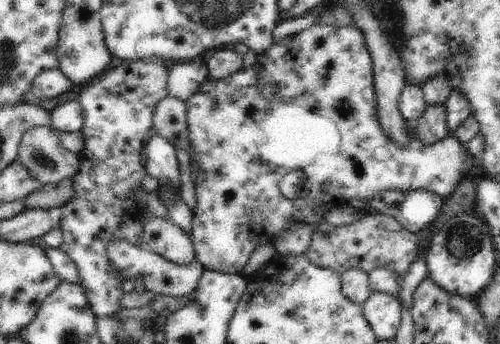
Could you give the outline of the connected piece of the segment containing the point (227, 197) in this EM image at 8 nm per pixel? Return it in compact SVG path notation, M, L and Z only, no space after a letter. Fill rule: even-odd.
M315 23L301 33L289 36L283 41L274 42L265 53L260 53L256 58L257 61L249 69L241 69L227 79L215 81L208 77L203 85L186 101L190 144L194 149L198 163L198 179L195 181L197 207L194 209L191 238L197 259L205 269L231 275L241 273L253 251L260 245L272 243L279 233L289 227L291 222L319 225L324 213L334 207L346 205L350 199L359 198L367 202L377 192L383 190L399 190L402 192L425 190L448 198L465 179L474 175L476 169L474 157L467 153L466 147L453 135L449 135L427 147L411 144L402 148L383 133L377 113L377 98L372 70L373 60L363 30L359 27L353 25L334 28L333 26ZM299 169L303 170L303 173L310 179L311 187L303 199L289 201L280 191L279 182L287 175L287 172Z

